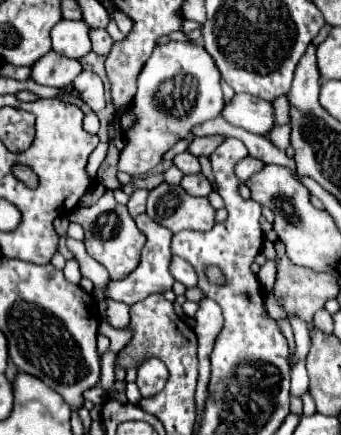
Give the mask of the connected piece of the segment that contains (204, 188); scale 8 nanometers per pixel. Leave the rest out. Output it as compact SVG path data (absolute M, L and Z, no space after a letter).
M184 176L180 186L190 194L190 196L208 196L212 192L210 182L206 180L206 176Z

